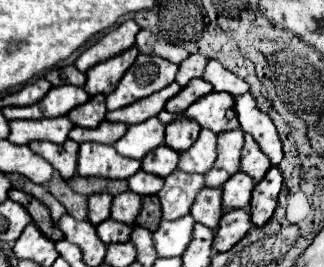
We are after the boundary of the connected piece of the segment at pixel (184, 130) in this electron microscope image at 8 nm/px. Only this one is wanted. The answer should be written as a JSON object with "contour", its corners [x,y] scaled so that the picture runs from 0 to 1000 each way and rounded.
{"contour":[[[556,434],[556,449],[531,449],[531,464],[512,472],[512,547],[568,569],[605,532],[611,494],[617,472],[599,449],[568,449],[568,434]]]}

